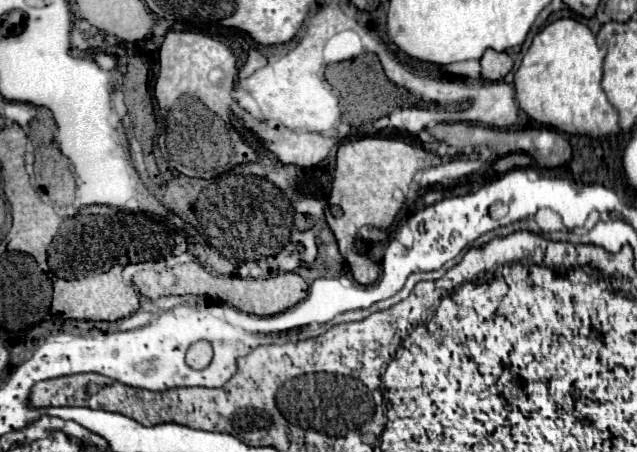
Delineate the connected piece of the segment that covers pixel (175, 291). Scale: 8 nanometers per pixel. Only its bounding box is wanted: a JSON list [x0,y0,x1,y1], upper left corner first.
[134,265,308,317]

